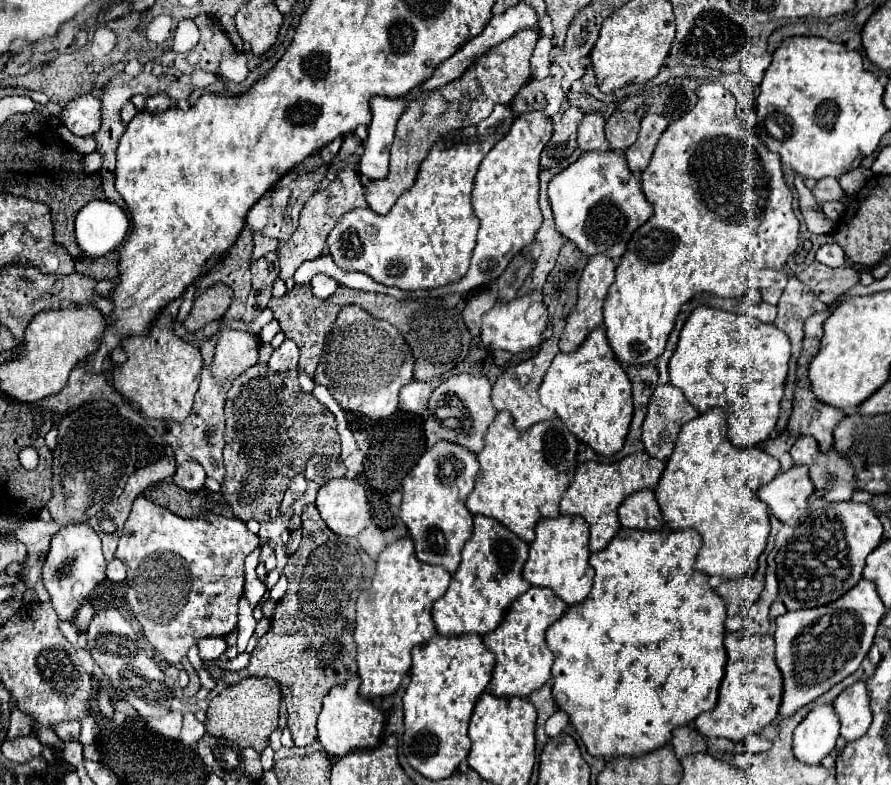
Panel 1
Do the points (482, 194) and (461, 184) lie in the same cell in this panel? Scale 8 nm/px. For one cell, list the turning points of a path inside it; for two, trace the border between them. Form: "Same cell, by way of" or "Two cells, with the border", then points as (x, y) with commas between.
Two cells, with the border (466, 272), (470, 267), (473, 249), (477, 244), (479, 228), (479, 220), (471, 203), (471, 193), (475, 177), (486, 154), (506, 136), (515, 122)

